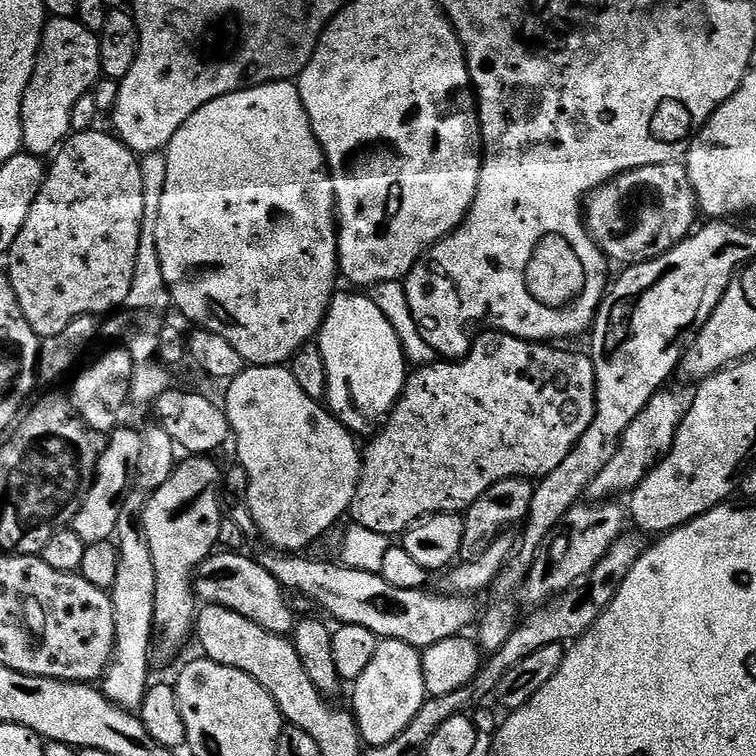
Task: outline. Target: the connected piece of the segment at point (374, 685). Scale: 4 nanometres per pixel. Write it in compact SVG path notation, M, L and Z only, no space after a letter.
M397 639L380 640L373 661L353 685L352 713L361 741L369 747L392 742L413 721L427 697L419 649Z

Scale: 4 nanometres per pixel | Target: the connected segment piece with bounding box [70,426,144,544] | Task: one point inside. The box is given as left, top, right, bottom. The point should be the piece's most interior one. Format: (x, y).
(116, 470)

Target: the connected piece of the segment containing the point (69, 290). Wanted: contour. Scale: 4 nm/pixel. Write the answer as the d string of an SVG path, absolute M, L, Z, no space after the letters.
M89 130L69 135L62 147L51 157L44 185L30 206L22 234L14 238L14 246L6 257L8 280L26 314L26 322L43 338L62 334L79 316L103 317L104 312L119 309L128 301L130 286L138 258L142 234L142 170L137 153L108 132Z

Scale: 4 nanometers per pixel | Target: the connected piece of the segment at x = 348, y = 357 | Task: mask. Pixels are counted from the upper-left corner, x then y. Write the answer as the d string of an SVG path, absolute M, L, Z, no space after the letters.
M340 290L333 295L318 333L328 379L326 407L349 432L372 434L404 393L410 375L410 361L404 355L404 346L394 326L390 326L386 314L378 310L371 295L352 292Z

